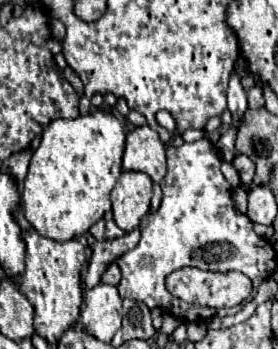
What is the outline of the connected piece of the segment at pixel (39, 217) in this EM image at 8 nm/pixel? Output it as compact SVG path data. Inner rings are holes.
M102 110L74 120L50 122L30 160L22 192L24 216L40 236L50 240L84 236L110 210L110 192L122 174L124 140L124 126Z

